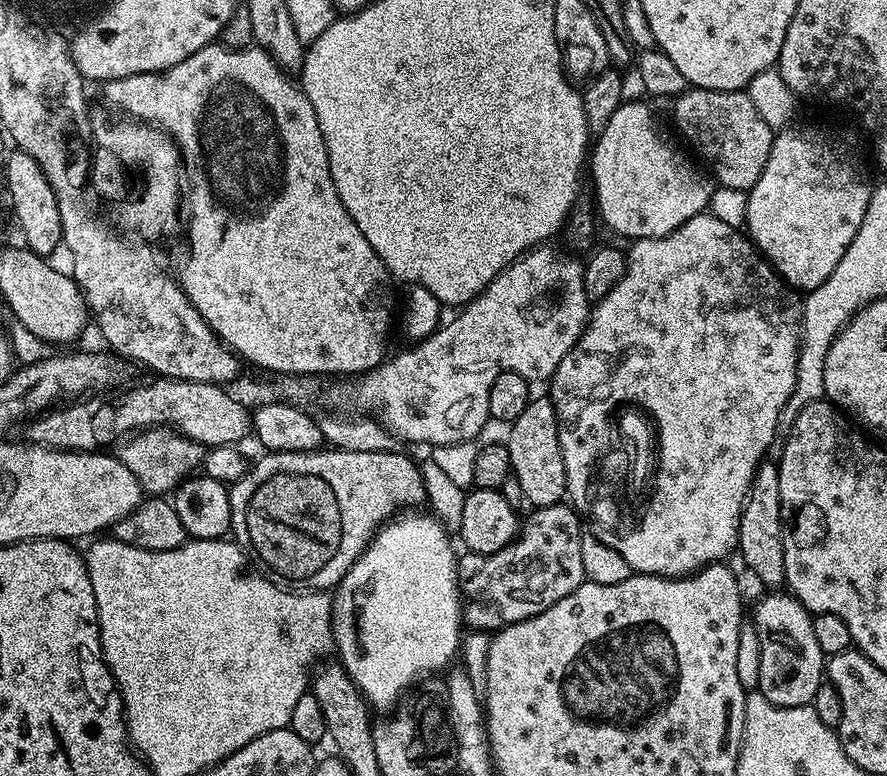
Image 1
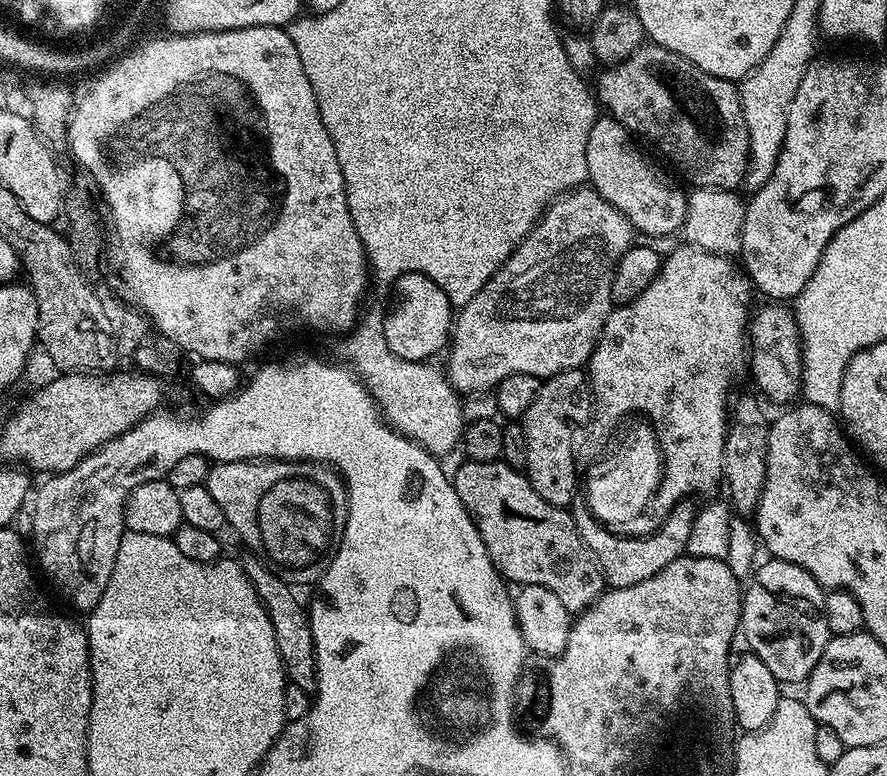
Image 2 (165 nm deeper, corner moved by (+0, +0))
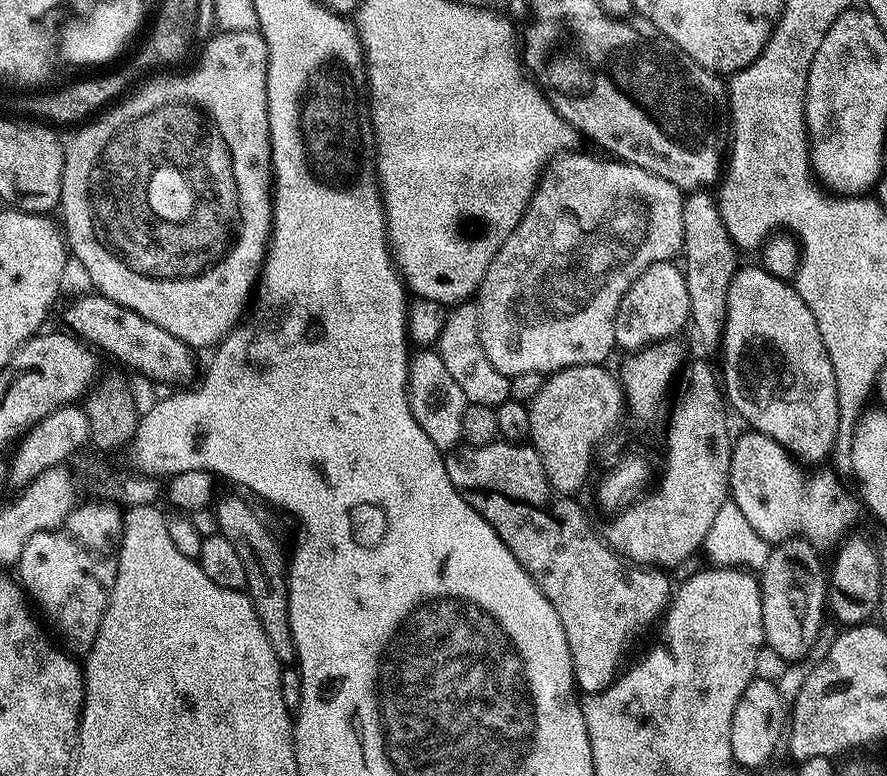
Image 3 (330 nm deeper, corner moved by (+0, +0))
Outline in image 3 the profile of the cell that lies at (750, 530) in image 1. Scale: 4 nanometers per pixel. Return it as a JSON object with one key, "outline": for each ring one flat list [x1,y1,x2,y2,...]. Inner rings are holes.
{"outline":[[697,190,684,199,684,277,690,295,691,323,698,332,703,355,711,356,721,349,724,337,730,282,740,268,738,249,721,220,719,203,709,191]]}

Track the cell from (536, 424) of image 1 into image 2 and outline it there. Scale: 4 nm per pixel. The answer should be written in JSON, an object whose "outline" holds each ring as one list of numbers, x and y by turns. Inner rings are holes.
{"outline":[[580,368,555,372,541,383,538,398,534,398,530,410,522,418,526,434,526,466,523,471,530,486,550,502,550,506,568,508,578,495,578,460,572,453,572,428,568,419,572,416,572,403,580,391,587,389,587,375]]}

